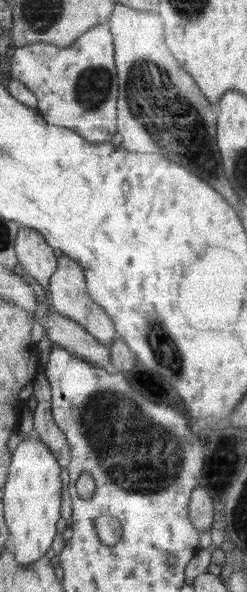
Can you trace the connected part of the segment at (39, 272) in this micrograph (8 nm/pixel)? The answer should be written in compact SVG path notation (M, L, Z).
M20 226L17 253L25 271L45 288L51 287L60 264L60 253L37 229Z

